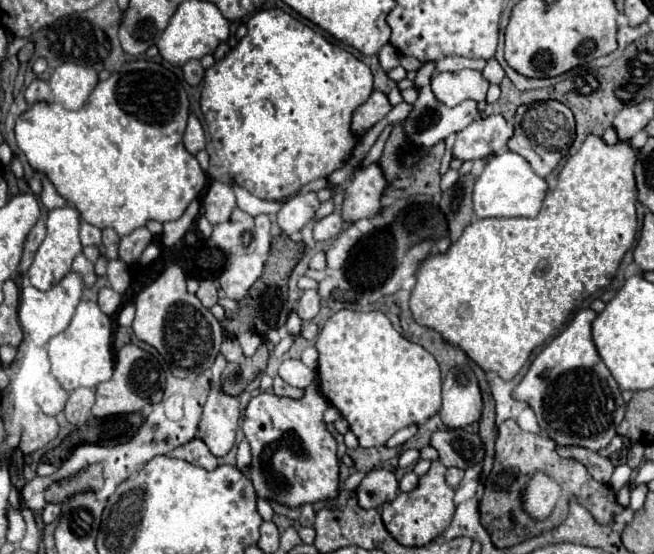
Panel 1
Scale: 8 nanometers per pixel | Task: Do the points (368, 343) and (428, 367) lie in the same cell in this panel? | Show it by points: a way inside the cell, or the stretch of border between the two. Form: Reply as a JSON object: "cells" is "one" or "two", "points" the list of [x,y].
{"cells":"one","points":[[366,351],[389,366]]}

